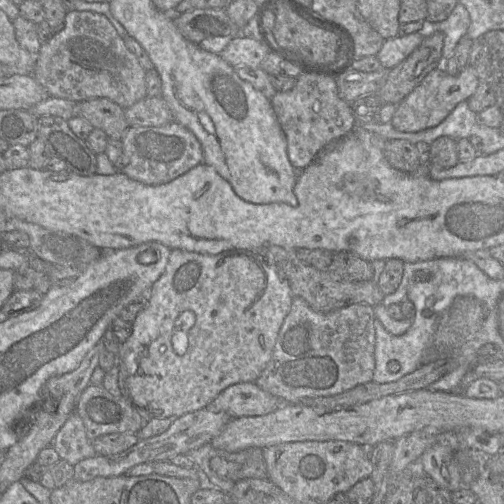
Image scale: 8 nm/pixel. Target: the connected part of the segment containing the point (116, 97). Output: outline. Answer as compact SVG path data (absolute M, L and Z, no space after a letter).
M67 11L63 29L41 44L35 56L32 75L49 96L76 103L94 98L108 98L121 108L127 109L147 97L146 70L135 54L126 47L107 17L91 11Z

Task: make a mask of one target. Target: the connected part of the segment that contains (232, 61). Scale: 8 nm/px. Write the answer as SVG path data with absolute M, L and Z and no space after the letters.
M239 34L219 55L232 67L259 68L268 54L260 41Z

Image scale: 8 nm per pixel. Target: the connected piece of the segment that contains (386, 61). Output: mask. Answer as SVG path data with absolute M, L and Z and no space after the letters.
M412 33L407 36L396 36L384 41L376 57L382 68L391 70L408 57L423 41L425 33Z

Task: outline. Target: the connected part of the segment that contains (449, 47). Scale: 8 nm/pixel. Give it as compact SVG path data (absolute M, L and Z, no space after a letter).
M458 2L446 20L428 25L429 30L439 31L444 35L442 56L445 62L453 55L460 39L467 34L470 15L465 6Z

